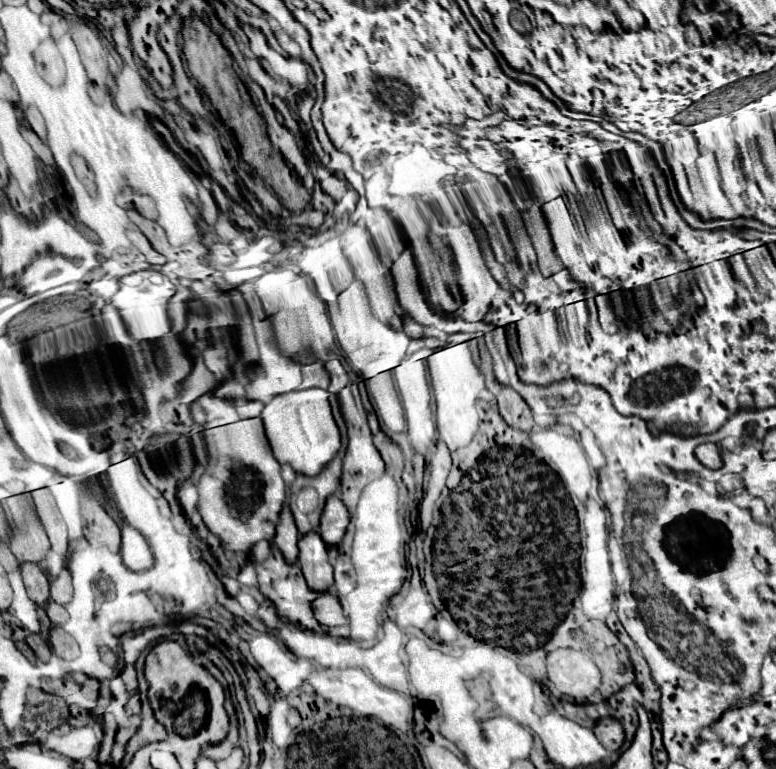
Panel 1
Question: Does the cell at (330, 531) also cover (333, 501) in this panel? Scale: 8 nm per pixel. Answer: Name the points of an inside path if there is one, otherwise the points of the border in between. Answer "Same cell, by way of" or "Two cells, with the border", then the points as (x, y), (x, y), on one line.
Same cell, by way of (331, 516)

